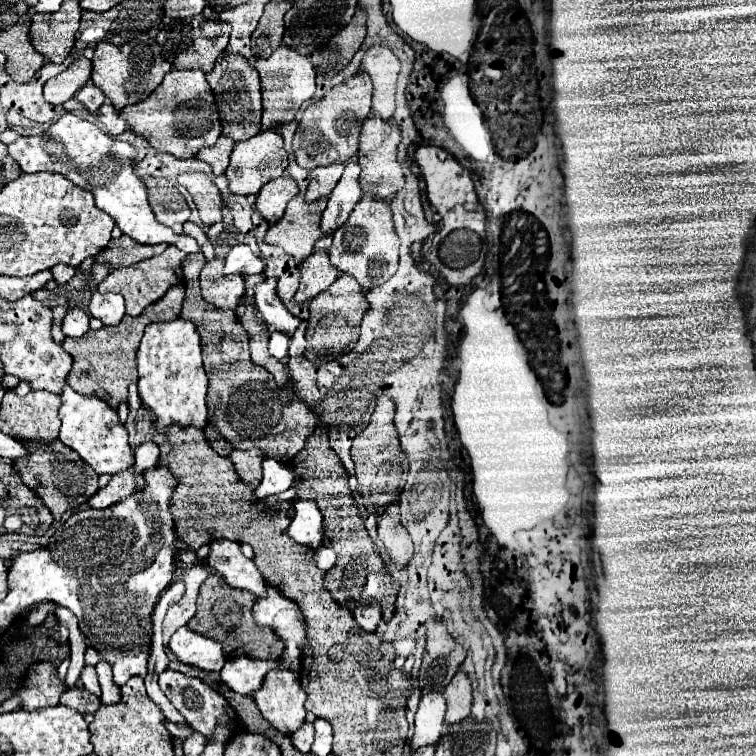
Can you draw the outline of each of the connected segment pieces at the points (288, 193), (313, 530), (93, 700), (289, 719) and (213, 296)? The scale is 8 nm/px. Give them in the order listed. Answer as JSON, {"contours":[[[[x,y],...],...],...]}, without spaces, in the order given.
{"contours":[[[[280,176],[268,184],[262,186],[256,198],[256,210],[262,214],[262,218],[268,224],[276,224],[282,214],[286,204],[298,194],[298,186],[290,176]]],[[[296,502],[296,516],[288,526],[288,534],[294,542],[304,544],[308,548],[320,548],[322,540],[322,514],[318,506],[312,502]]],[[[72,688],[72,690],[66,690],[62,696],[60,696],[60,704],[64,706],[72,706],[74,710],[82,712],[82,714],[92,714],[98,710],[100,706],[100,698],[90,694],[88,690],[84,688]]],[[[272,670],[264,678],[260,690],[252,694],[264,720],[268,720],[282,734],[292,734],[304,724],[306,694],[300,686],[298,672]]],[[[208,260],[200,273],[200,288],[203,298],[222,310],[236,310],[244,296],[244,280],[240,274],[222,274],[224,260]]]]}

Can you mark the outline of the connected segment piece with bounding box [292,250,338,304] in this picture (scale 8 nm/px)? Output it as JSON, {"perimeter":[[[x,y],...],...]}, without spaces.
{"perimeter":[[[316,250],[300,264],[300,288],[292,298],[294,304],[302,304],[320,292],[324,292],[338,278],[336,268],[328,260],[326,250]]]}

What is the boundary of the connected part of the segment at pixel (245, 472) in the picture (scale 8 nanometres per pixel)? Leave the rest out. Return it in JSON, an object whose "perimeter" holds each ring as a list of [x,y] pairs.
{"perimeter":[[[252,448],[252,450],[232,450],[228,458],[236,466],[236,472],[238,472],[238,476],[244,484],[256,486],[260,482],[264,456],[256,448]]]}

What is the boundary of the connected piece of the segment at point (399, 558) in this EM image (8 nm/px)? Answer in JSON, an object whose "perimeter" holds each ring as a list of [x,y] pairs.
{"perimeter":[[[398,502],[390,504],[382,514],[382,520],[378,522],[378,538],[384,542],[386,552],[398,568],[404,568],[410,562],[414,554],[414,544],[400,524]]]}

